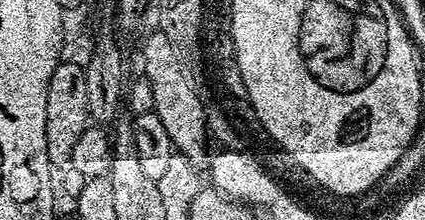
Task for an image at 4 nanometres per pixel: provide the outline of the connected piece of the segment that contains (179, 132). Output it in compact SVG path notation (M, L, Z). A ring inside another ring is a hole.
M161 31L154 34L142 45L142 57L146 60L146 73L144 79L152 87L154 100L153 112L160 115L160 123L172 139L175 150L192 161L198 161L206 149L208 132L206 128L206 108L202 97L194 90L195 82L190 76L183 76L181 66L175 58L174 49L171 48Z

